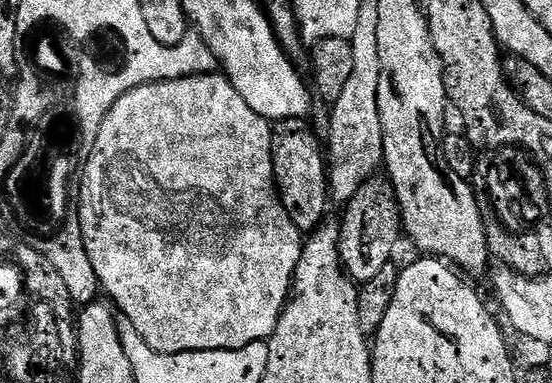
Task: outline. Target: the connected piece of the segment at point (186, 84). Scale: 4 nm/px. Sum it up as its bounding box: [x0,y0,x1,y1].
[75,72,303,353]

